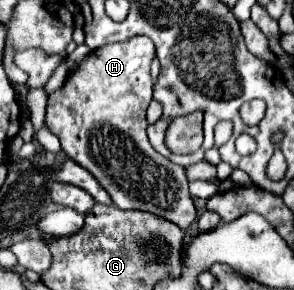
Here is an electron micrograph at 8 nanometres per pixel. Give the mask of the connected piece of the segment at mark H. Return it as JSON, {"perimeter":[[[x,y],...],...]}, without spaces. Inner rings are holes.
{"perimeter":[[[132,36],[126,42],[92,50],[62,88],[48,96],[46,124],[60,138],[62,150],[96,176],[118,208],[144,210],[186,230],[196,218],[186,168],[164,160],[146,136],[146,108],[152,102],[152,58],[154,44],[148,36]]]}

